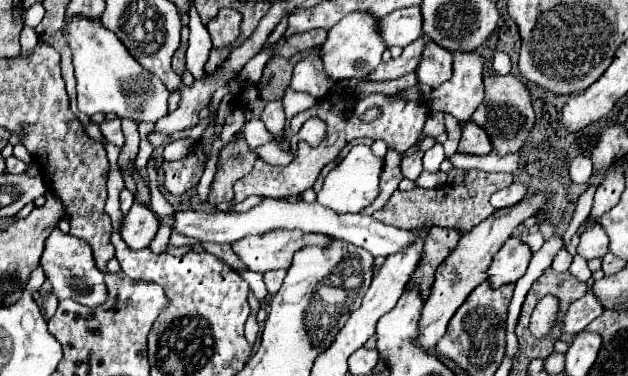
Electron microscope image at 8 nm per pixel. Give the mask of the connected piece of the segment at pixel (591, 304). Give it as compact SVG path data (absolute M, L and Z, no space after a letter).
M587 292L583 298L575 300L575 302L569 306L569 310L565 312L561 332L573 336L573 334L585 330L585 326L587 326L591 320L595 320L599 314L603 314L603 310L605 310L605 308L601 306L601 302L597 302L597 298L595 298L591 292Z

